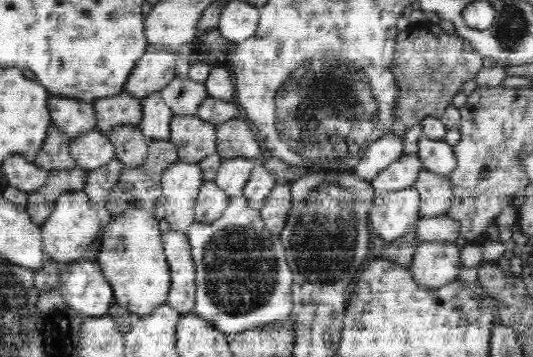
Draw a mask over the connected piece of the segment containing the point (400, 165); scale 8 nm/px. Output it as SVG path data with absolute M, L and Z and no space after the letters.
M403 155L392 162L375 177L371 184L375 193L404 190L413 187L421 173L425 170L421 159L415 155Z

